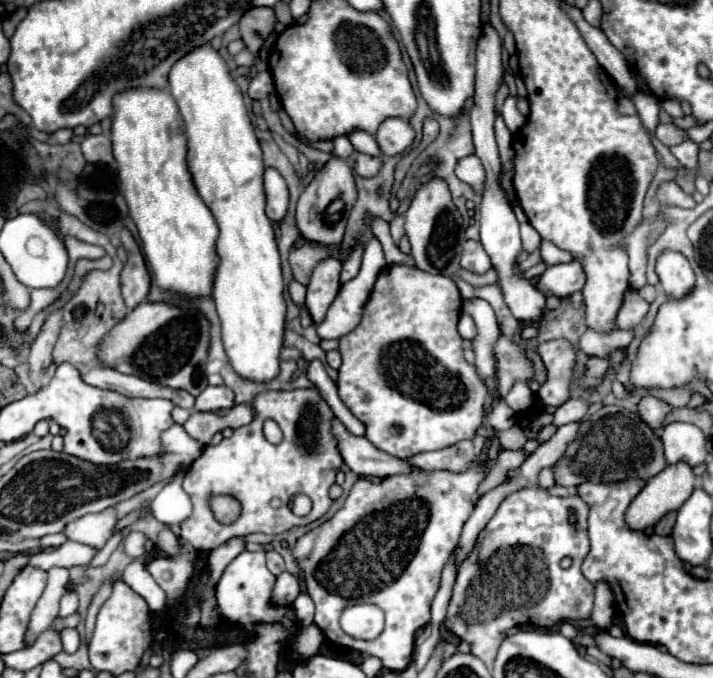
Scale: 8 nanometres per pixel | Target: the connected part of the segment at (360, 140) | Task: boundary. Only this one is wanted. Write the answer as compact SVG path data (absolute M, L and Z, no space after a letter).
M352 131L348 135L350 143L354 145L354 149L358 149L360 153L366 153L366 155L372 155L372 157L382 157L380 153L380 147L376 145L376 139L370 135L370 133L364 133L364 131Z

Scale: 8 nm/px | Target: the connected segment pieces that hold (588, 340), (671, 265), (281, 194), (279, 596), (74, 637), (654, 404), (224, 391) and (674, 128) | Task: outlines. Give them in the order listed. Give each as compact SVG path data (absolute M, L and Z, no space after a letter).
M616 329L612 333L596 333L596 331L586 331L576 349L584 351L586 355L598 355L598 357L606 357L610 355L614 349L618 347L626 347L630 341L634 339L634 333L632 331L622 331L622 329Z
M664 251L658 257L656 273L658 273L660 283L664 287L664 293L672 299L686 297L692 291L692 285L696 285L694 271L692 271L688 259L680 253Z
M264 169L264 193L266 193L266 215L272 221L280 221L288 209L288 187L276 169Z
M288 571L278 575L278 581L274 585L274 597L272 601L276 605L290 605L300 595L300 579Z
M64 629L64 631L60 633L60 637L62 637L62 645L64 645L64 651L66 651L66 653L74 653L74 651L78 649L78 645L80 645L80 635L78 635L76 629Z
M644 397L638 405L638 413L640 417L644 419L644 423L648 423L652 429L658 429L664 421L664 417L672 411L670 405L666 405L664 401L660 399L654 399L654 397Z
M226 385L222 387L206 387L198 397L192 411L220 411L220 409L232 409L234 407L234 393Z
M658 125L656 127L656 137L660 143L664 143L666 147L672 147L672 145L678 145L682 141L686 141L686 135L684 135L684 129L680 129L678 125Z

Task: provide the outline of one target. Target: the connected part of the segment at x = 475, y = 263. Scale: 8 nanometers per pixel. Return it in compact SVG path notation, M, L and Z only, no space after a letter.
M464 241L462 245L462 259L460 265L472 273L486 273L488 269L492 269L490 257L484 253L484 247L480 245L480 241Z

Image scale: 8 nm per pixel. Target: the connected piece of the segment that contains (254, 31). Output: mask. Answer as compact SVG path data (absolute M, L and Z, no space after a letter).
M260 7L260 9L248 9L244 17L238 21L242 41L250 53L258 57L258 51L264 43L264 39L274 31L274 11L270 7Z

